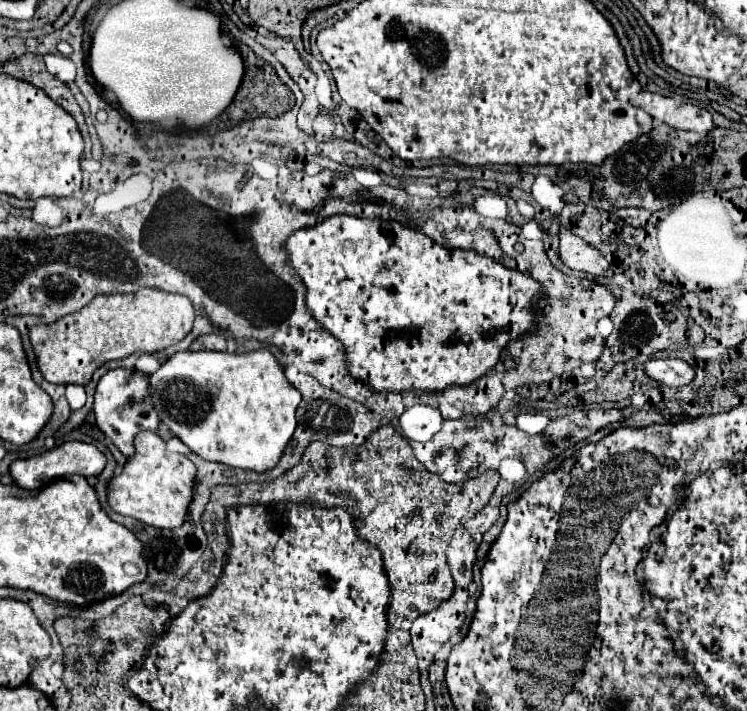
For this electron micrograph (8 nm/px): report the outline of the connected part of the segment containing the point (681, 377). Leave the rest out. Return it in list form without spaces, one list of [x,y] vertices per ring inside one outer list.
[[[667,358],[667,360],[651,360],[645,366],[645,372],[665,384],[665,386],[685,386],[695,378],[693,366],[689,366],[685,360]]]

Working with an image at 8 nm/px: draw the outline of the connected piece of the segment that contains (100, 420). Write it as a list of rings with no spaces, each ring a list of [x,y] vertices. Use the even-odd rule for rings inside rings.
[[[117,368],[109,370],[105,376],[101,376],[95,392],[95,418],[99,430],[113,440],[113,444],[127,456],[131,458],[135,454],[133,438],[139,432],[151,430],[157,432],[161,426],[161,420],[157,416],[157,410],[153,408],[151,402],[151,392],[149,392],[149,382],[147,374],[137,372],[137,370],[127,370],[127,368]]]

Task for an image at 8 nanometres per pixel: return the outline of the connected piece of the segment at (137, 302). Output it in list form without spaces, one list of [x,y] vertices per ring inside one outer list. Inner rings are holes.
[[[141,288],[133,294],[95,296],[81,312],[67,314],[53,324],[33,326],[29,338],[37,354],[39,370],[51,384],[89,384],[93,372],[109,360],[127,358],[135,352],[155,354],[183,340],[195,320],[193,304],[183,294],[157,288]]]

